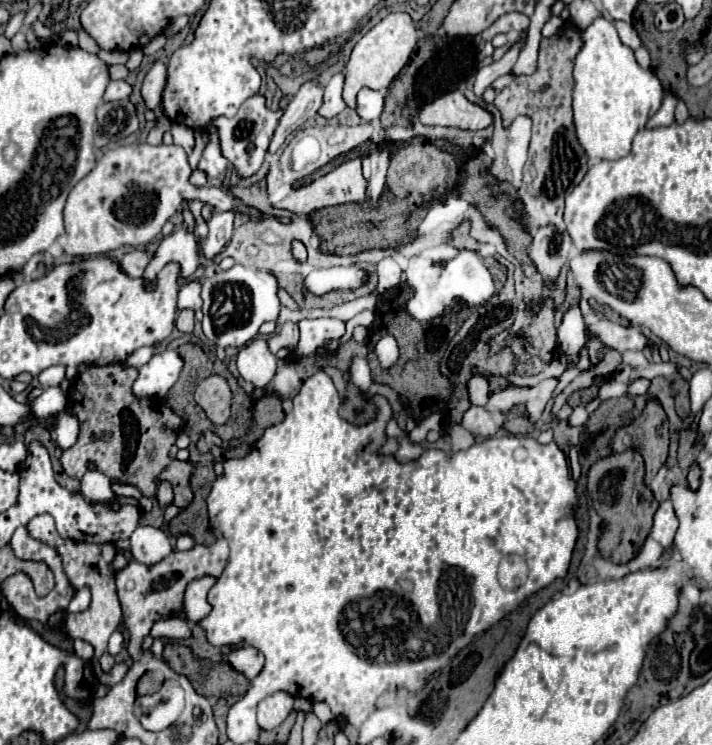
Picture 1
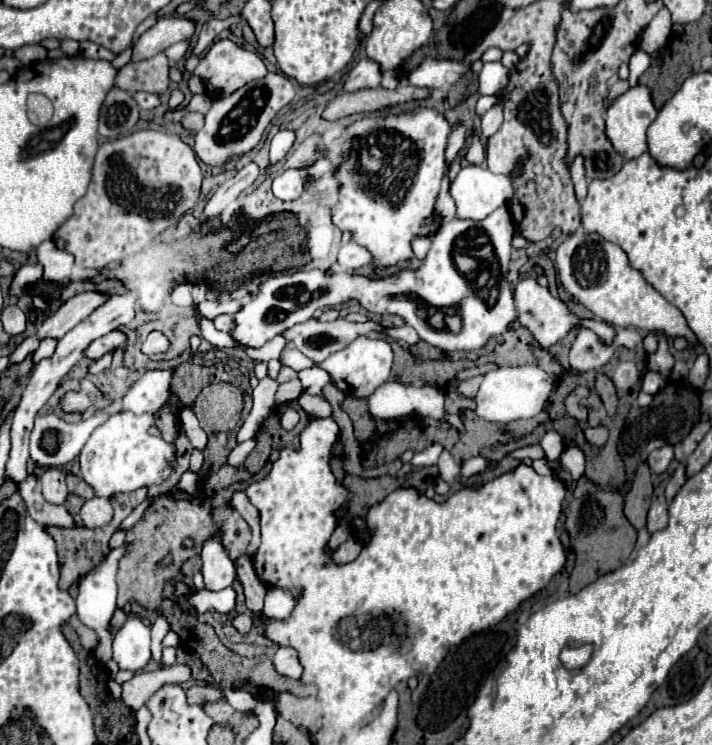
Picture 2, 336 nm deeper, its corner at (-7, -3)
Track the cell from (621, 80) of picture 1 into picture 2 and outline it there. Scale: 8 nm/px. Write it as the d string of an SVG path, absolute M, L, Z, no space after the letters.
M637 84L637 86L629 88L625 94L621 94L617 100L613 100L607 106L607 112L605 112L605 136L609 138L613 148L625 160L633 160L633 158L641 156L643 152L647 152L645 132L647 132L649 124L655 120L655 116L657 116L657 108L653 106L651 90L647 86L643 86L643 84Z

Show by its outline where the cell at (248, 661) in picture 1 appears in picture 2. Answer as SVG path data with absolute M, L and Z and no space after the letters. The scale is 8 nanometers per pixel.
M279 648L273 656L273 666L281 676L287 676L287 678L299 678L303 672L303 668L299 666L297 654L291 648Z

